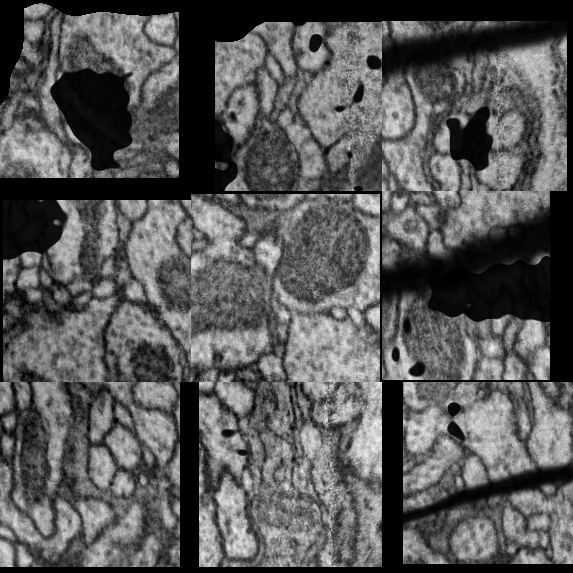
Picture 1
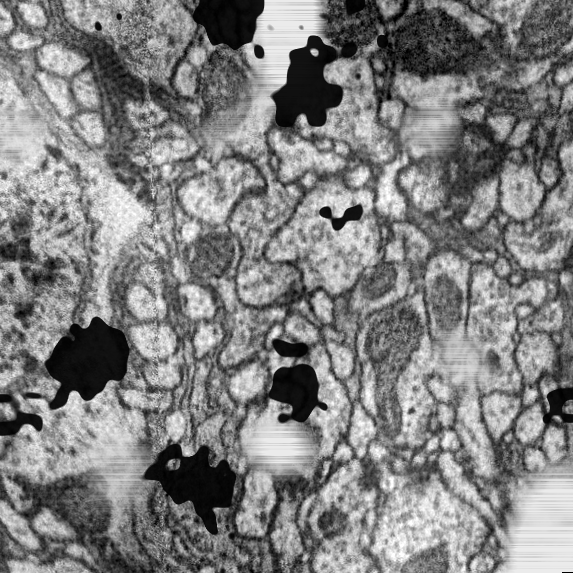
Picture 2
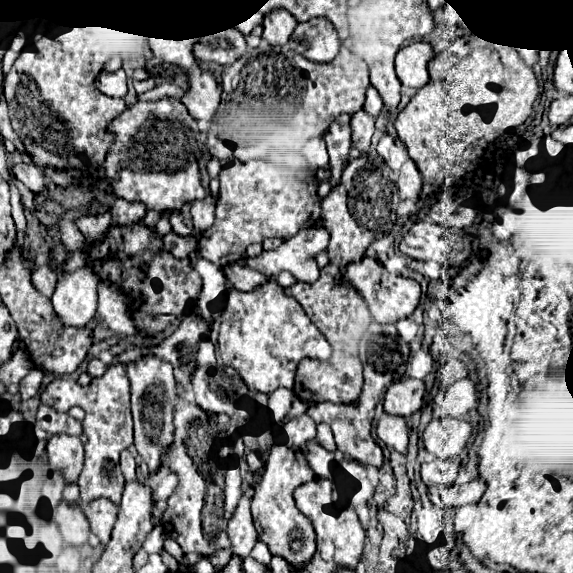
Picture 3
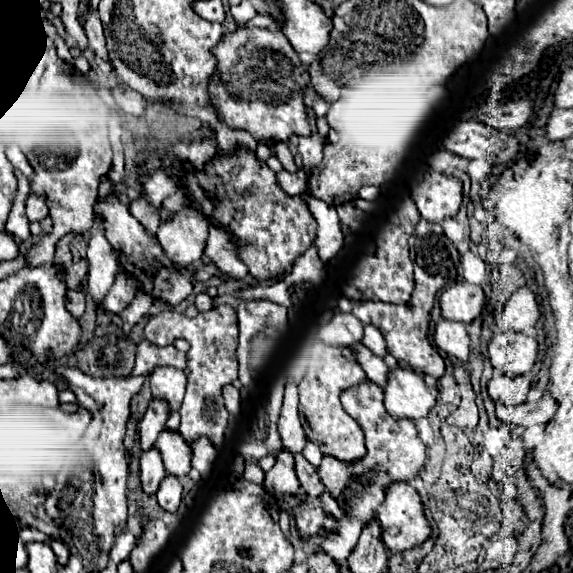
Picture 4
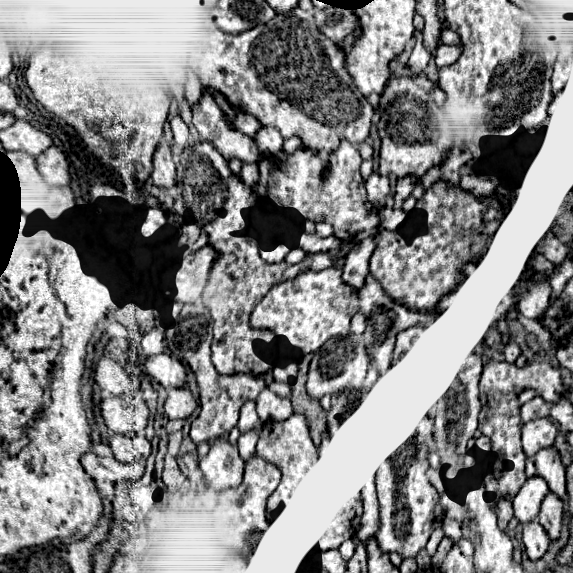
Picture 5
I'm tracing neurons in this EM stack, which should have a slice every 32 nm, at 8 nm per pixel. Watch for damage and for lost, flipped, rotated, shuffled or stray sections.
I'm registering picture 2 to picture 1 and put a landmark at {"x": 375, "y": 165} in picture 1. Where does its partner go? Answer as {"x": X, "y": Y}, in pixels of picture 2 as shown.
{"x": 125, "y": 76}

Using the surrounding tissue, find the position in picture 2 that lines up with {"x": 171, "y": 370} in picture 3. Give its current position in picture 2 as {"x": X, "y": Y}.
{"x": 426, "y": 268}

